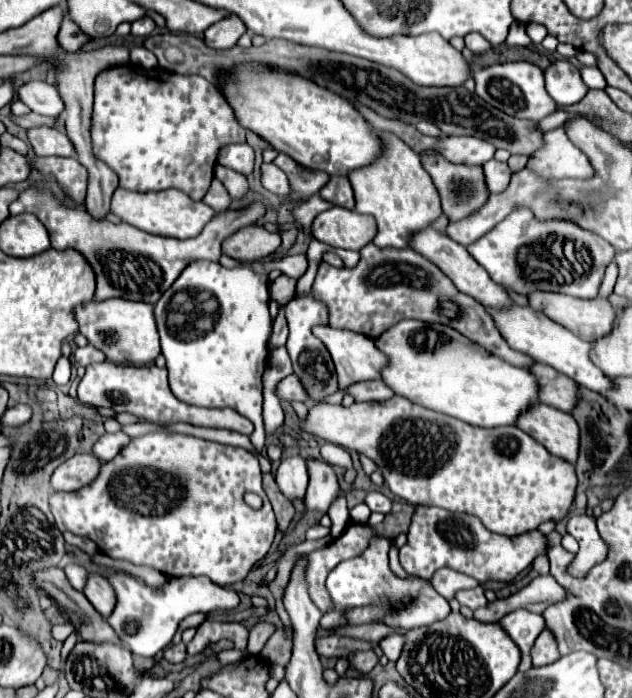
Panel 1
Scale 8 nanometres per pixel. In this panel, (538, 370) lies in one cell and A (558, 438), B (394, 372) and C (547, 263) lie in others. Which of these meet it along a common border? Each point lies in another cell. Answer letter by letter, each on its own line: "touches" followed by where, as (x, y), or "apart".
A: touches (554, 407)
B: touches (535, 382)
C: apart

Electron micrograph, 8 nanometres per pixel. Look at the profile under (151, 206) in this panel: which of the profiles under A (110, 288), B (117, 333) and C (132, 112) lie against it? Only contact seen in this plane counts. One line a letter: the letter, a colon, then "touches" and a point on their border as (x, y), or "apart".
A: touches (167, 236)
B: apart
C: touches (160, 190)

